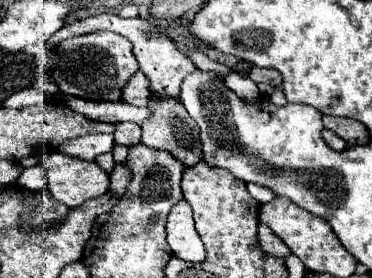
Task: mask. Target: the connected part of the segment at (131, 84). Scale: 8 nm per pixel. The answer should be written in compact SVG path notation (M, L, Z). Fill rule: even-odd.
M136 72L122 88L122 100L132 106L148 106L148 98L150 98L150 82L146 80L146 76L142 76L142 72Z

